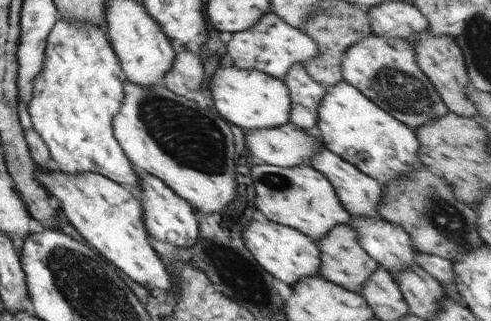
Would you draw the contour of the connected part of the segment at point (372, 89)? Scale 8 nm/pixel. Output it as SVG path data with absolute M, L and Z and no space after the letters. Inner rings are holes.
M371 34L356 41L343 54L343 80L355 86L365 97L411 128L443 117L448 107L439 92L417 65L412 44L396 37Z

